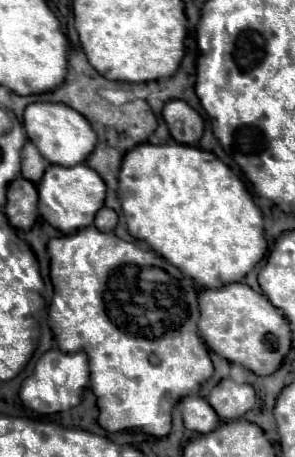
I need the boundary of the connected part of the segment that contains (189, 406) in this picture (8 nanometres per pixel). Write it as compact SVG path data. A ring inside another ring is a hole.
M199 395L195 397L185 397L181 401L181 413L183 413L183 423L189 431L197 431L197 433L211 433L211 429L217 427L219 417L217 413L211 409L211 405L207 405L207 401Z

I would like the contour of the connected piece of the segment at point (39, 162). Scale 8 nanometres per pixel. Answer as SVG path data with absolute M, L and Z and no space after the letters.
M31 141L25 143L23 147L23 157L21 157L21 171L23 171L23 177L27 177L31 183L39 183L45 169L49 167L47 159L43 159L43 155L35 149L35 145Z

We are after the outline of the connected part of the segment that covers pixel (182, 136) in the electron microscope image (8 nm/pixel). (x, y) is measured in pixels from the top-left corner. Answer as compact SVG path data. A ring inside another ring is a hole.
M177 99L167 101L163 107L163 117L171 131L171 137L177 143L183 143L183 145L199 143L203 135L203 119L185 101L177 101Z

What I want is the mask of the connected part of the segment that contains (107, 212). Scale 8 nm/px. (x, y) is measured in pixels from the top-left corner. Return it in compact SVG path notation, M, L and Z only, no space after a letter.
M109 207L99 209L99 213L95 215L95 227L103 233L111 233L115 229L115 225L117 225L117 213Z

